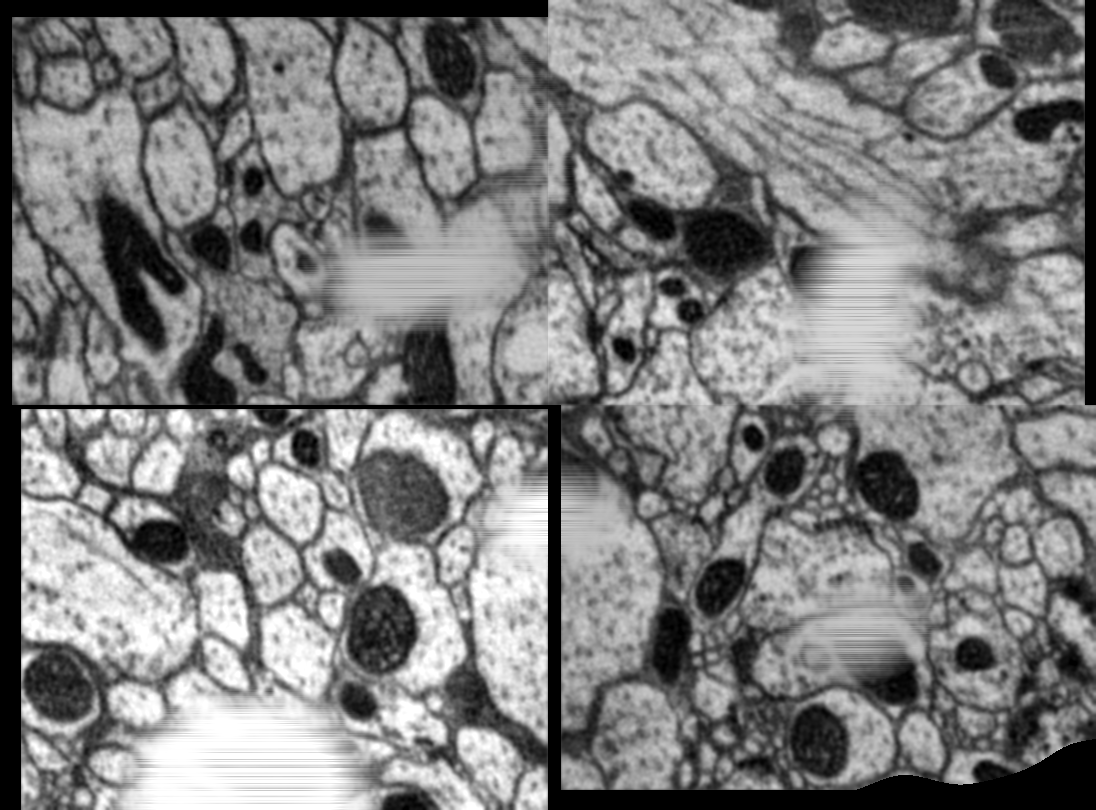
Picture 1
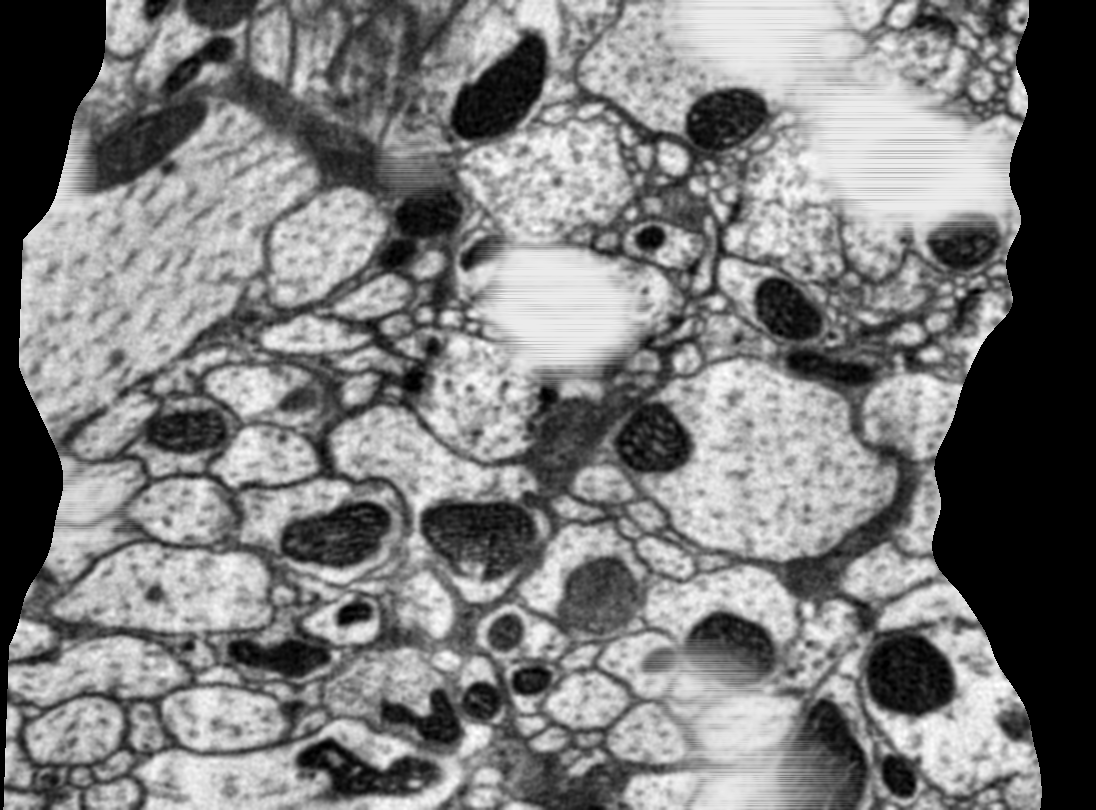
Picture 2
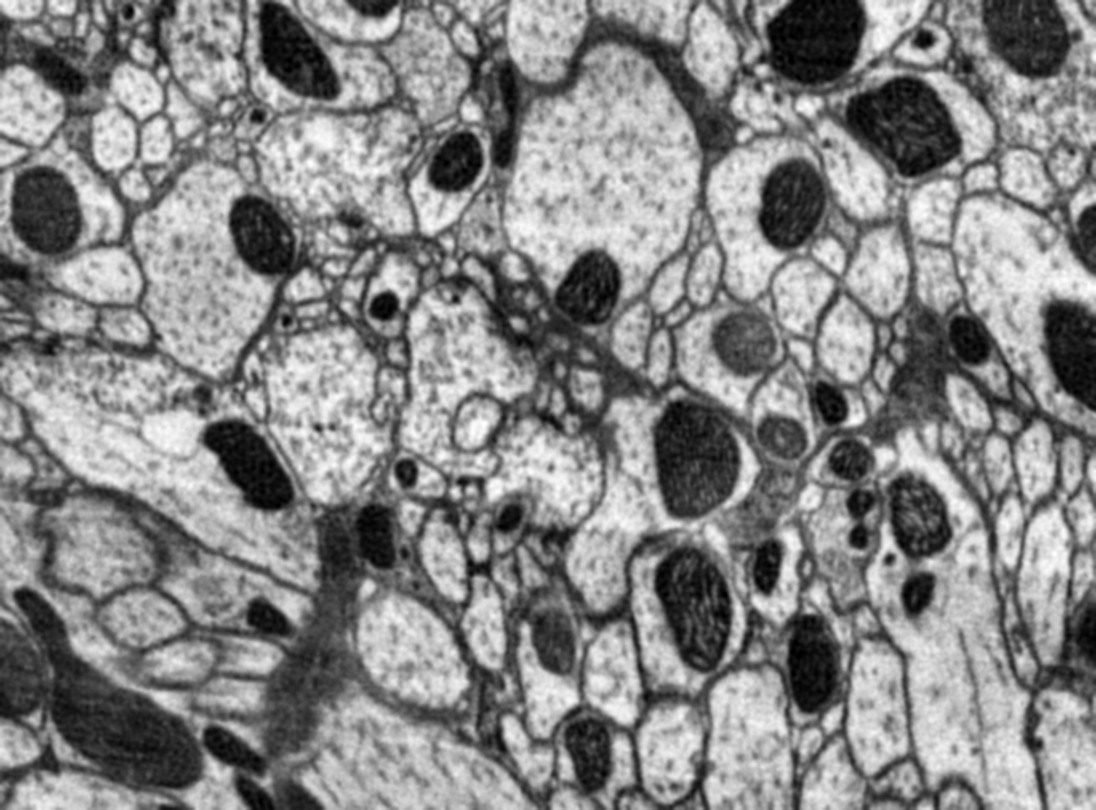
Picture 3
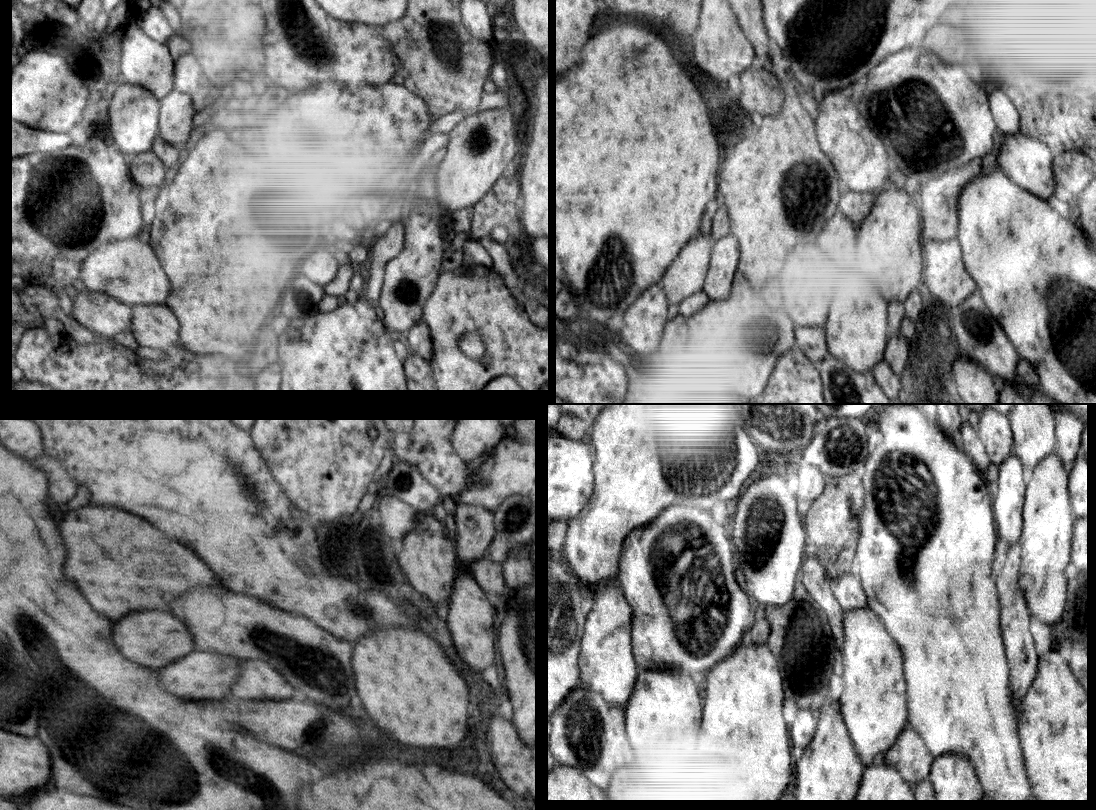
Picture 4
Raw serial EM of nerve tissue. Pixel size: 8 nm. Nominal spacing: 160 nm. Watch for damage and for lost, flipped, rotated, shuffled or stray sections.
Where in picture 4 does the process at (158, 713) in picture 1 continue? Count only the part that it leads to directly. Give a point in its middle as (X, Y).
(1029, 163)

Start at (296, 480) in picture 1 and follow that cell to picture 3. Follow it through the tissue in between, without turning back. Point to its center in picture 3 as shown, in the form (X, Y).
(846, 345)

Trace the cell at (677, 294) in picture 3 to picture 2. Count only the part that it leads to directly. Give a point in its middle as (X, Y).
(650, 520)

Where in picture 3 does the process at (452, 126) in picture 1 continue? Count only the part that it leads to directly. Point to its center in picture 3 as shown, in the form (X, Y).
(613, 684)

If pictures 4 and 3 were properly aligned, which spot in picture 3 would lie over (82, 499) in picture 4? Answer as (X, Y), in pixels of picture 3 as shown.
(95, 485)

